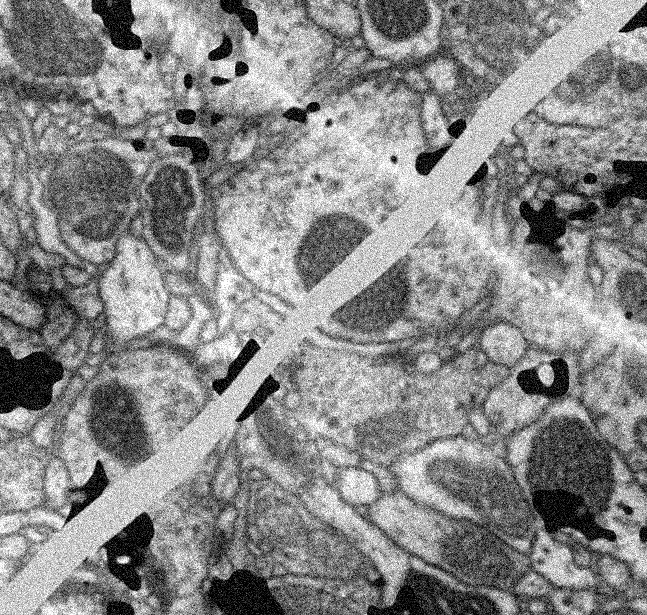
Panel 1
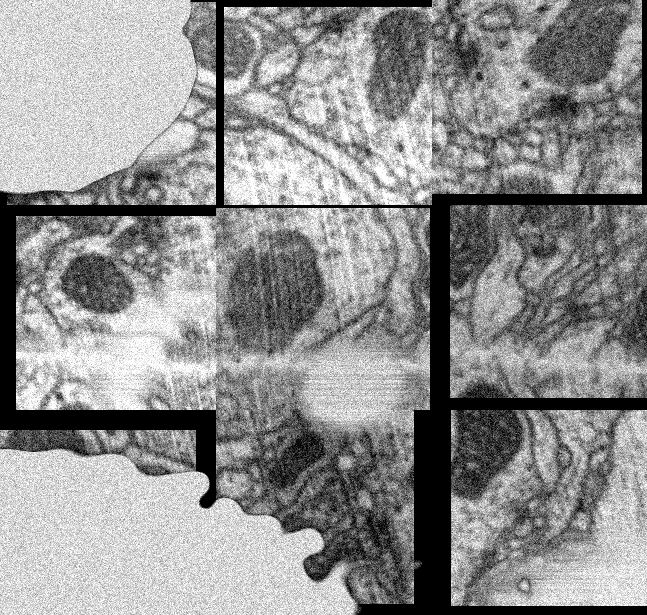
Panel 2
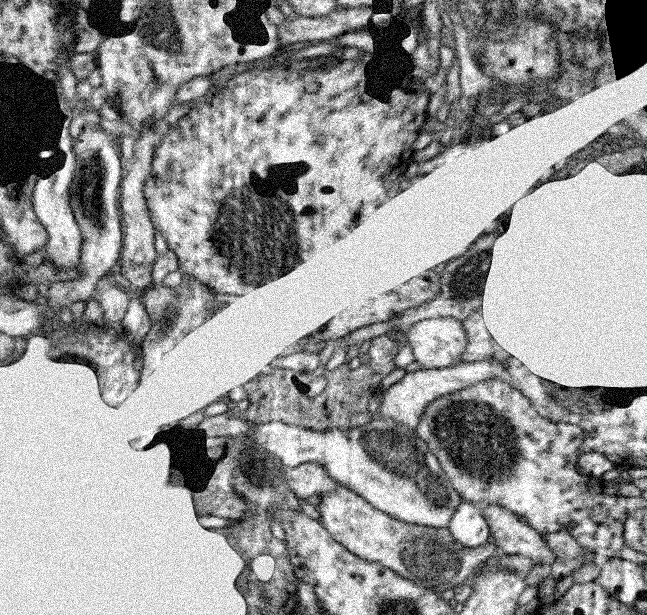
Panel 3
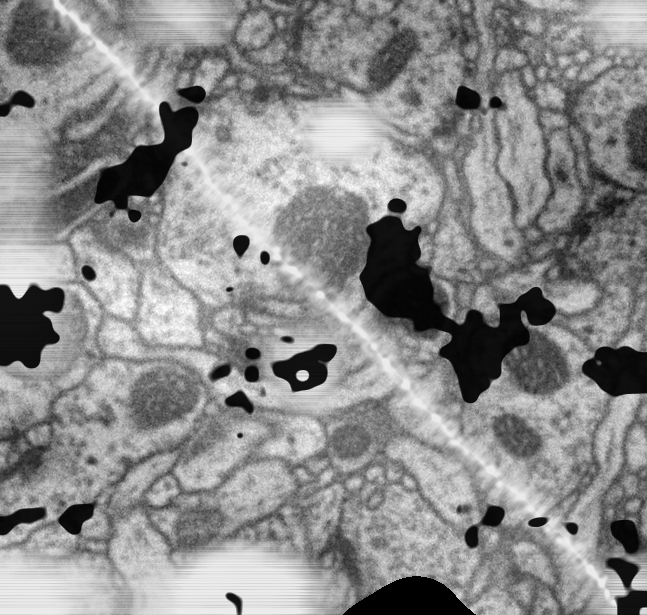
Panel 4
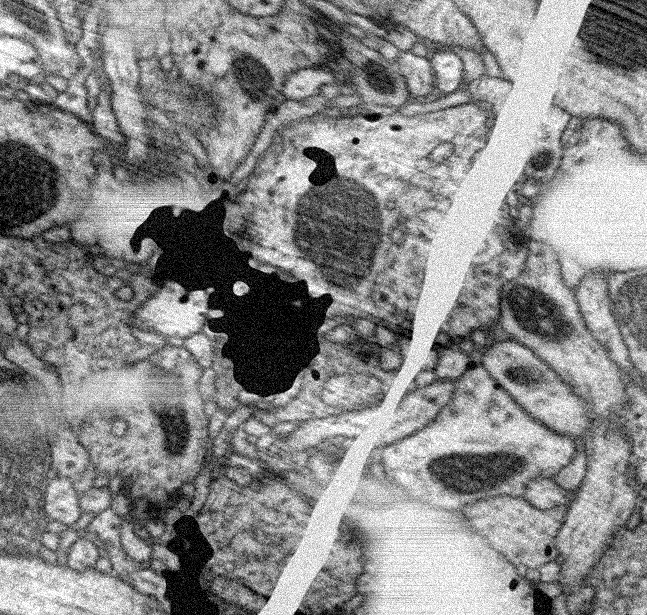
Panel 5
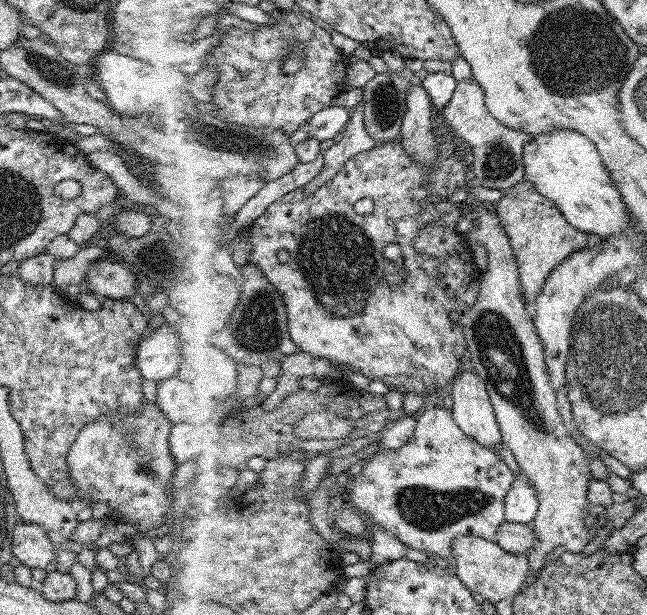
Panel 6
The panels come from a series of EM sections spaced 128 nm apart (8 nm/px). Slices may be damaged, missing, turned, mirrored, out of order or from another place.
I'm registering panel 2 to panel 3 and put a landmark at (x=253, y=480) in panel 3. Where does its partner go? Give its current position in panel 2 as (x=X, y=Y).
(x=277, y=496)

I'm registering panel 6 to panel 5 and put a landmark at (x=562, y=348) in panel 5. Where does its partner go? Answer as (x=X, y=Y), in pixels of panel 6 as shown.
(x=511, y=394)

